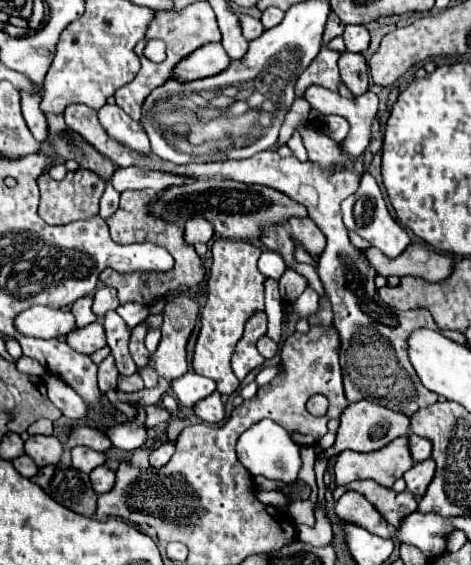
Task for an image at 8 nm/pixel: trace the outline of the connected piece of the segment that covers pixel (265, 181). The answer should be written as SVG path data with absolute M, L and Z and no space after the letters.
M70 104L64 112L66 124L78 132L86 142L90 142L102 156L110 158L118 166L138 166L138 168L150 168L150 170L164 170L164 172L176 172L186 174L194 178L230 178L244 184L260 184L270 186L274 190L280 190L282 194L290 196L292 200L304 204L308 208L308 216L320 226L320 230L326 234L328 244L318 264L318 276L330 296L332 310L334 310L334 328L340 332L342 348L340 348L340 366L344 376L344 394L348 402L364 400L366 394L372 402L378 402L390 410L404 412L406 416L412 416L418 408L430 406L438 400L438 394L426 390L418 376L414 374L414 368L410 368L410 362L406 358L406 334L410 334L416 328L438 328L430 316L428 310L394 310L386 302L378 298L378 290L374 286L376 270L370 266L362 250L352 246L348 238L348 230L342 222L340 204L346 200L352 192L356 192L360 184L360 176L356 170L344 166L328 170L322 168L316 162L298 162L298 158L282 158L274 150L258 152L244 160L224 160L224 162L210 162L210 164L170 164L150 154L140 154L130 150L128 146L116 142L106 134L102 124L98 122L98 116L94 110L90 110L84 104Z

